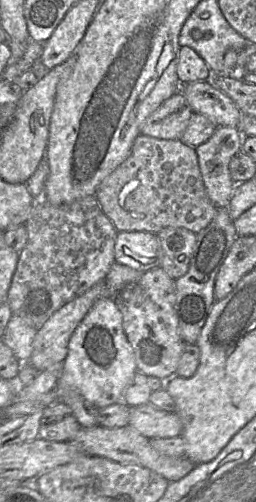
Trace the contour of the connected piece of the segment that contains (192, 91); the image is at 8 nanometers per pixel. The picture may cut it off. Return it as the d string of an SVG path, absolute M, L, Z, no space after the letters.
M211 79L182 84L179 92L185 96L193 113L206 116L216 126L238 128L240 113L235 102L216 88Z

